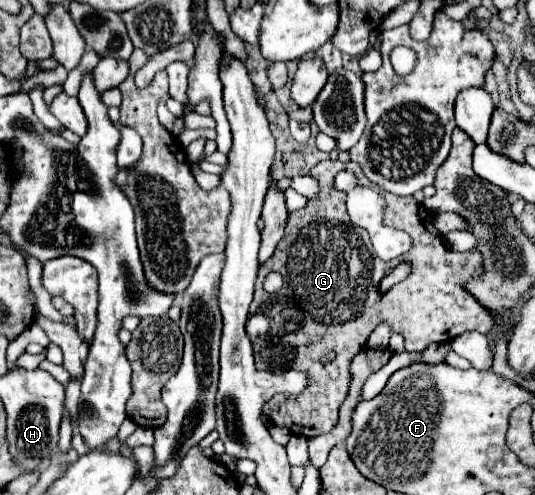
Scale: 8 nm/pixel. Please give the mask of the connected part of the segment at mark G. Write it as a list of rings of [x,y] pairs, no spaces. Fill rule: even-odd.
[[[322,161],[311,169],[309,175],[319,182],[319,195],[305,209],[289,213],[285,237],[277,245],[275,255],[259,267],[255,299],[247,321],[247,335],[255,349],[257,367],[309,373],[311,383],[299,397],[275,395],[263,407],[271,423],[305,437],[329,433],[337,425],[339,403],[349,389],[349,363],[365,347],[367,337],[381,321],[389,321],[393,329],[405,329],[407,351],[423,351],[431,341],[443,343],[467,331],[487,333],[495,327],[493,313],[463,287],[465,279],[481,275],[481,253],[451,251],[435,229],[431,211],[425,211],[413,195],[399,197],[387,193],[385,219],[389,219],[391,227],[409,233],[413,247],[397,259],[379,259],[369,233],[351,223],[345,207],[346,193],[332,186],[338,173],[337,161]],[[401,261],[413,263],[413,273],[387,293],[381,293],[381,279]],[[269,271],[279,271],[285,281],[283,289],[273,295],[263,289],[263,279]],[[327,349],[335,349],[337,359],[323,365],[319,357]]]

